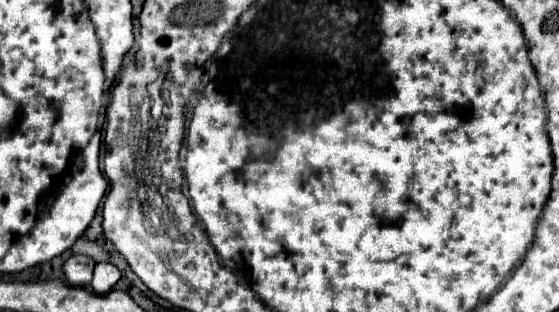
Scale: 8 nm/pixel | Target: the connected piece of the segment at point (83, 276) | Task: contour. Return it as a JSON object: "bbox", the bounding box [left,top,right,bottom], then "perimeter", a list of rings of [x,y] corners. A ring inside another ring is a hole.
{"bbox":[63,254,95,286],"perimeter":[[[79,254],[79,256],[71,256],[71,258],[63,264],[63,272],[65,272],[65,276],[67,276],[67,280],[69,280],[71,284],[79,286],[79,284],[87,284],[87,282],[91,280],[91,276],[93,276],[93,266],[95,266],[93,258]]]}

